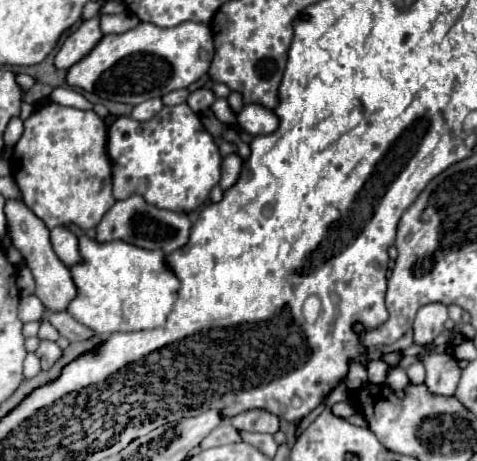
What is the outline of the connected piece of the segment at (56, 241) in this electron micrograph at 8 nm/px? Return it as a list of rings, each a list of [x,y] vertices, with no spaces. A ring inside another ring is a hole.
[[[57,226],[51,230],[51,244],[55,254],[65,266],[73,266],[79,262],[79,246],[77,246],[77,236],[67,230],[65,226]]]

